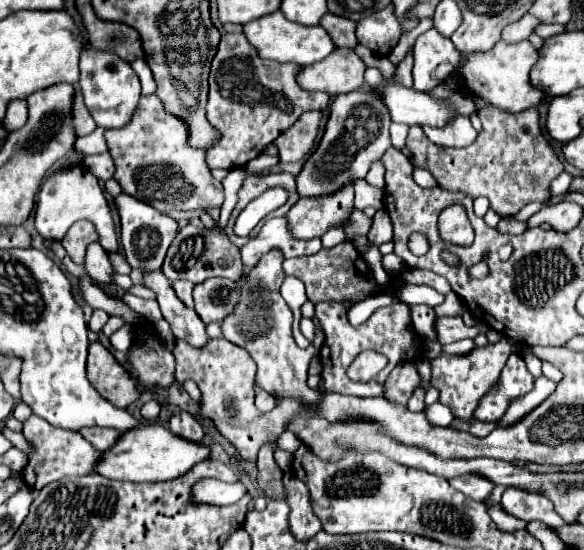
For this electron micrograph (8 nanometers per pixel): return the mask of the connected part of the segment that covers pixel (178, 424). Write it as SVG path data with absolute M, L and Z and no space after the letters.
M186 411L176 413L176 415L168 421L168 429L170 429L174 435L178 435L178 437L182 437L182 439L188 439L188 441L194 441L194 443L200 443L202 437L204 437L204 431L202 431L200 421L198 421L194 415L186 413Z

